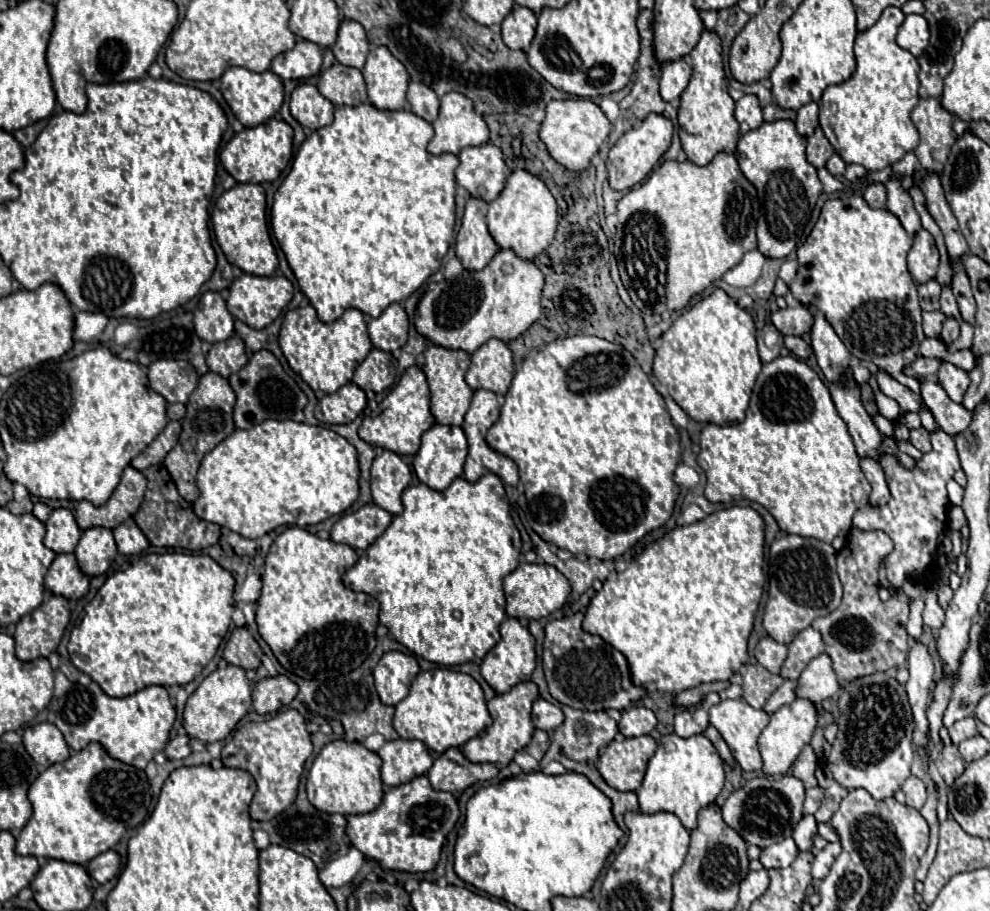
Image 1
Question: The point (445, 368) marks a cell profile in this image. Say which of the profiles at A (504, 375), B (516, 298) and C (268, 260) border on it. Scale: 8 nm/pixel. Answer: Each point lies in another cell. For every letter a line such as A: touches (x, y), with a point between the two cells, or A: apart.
A: touches (465, 374)
B: touches (449, 348)
C: apart

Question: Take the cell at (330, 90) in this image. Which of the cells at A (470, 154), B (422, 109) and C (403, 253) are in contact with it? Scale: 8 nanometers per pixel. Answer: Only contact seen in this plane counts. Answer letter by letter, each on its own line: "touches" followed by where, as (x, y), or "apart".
A: apart
B: apart
C: touches (351, 106)

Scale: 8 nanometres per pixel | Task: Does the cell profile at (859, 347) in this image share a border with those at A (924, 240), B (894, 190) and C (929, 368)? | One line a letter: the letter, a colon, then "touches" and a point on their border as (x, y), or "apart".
A: touches (907, 268)
B: touches (900, 223)
C: touches (908, 365)

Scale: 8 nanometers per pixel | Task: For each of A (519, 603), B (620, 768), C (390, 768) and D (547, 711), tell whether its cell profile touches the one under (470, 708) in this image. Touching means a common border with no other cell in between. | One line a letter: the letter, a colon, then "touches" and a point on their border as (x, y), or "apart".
A: apart
B: apart
C: touches (416, 740)
D: apart

